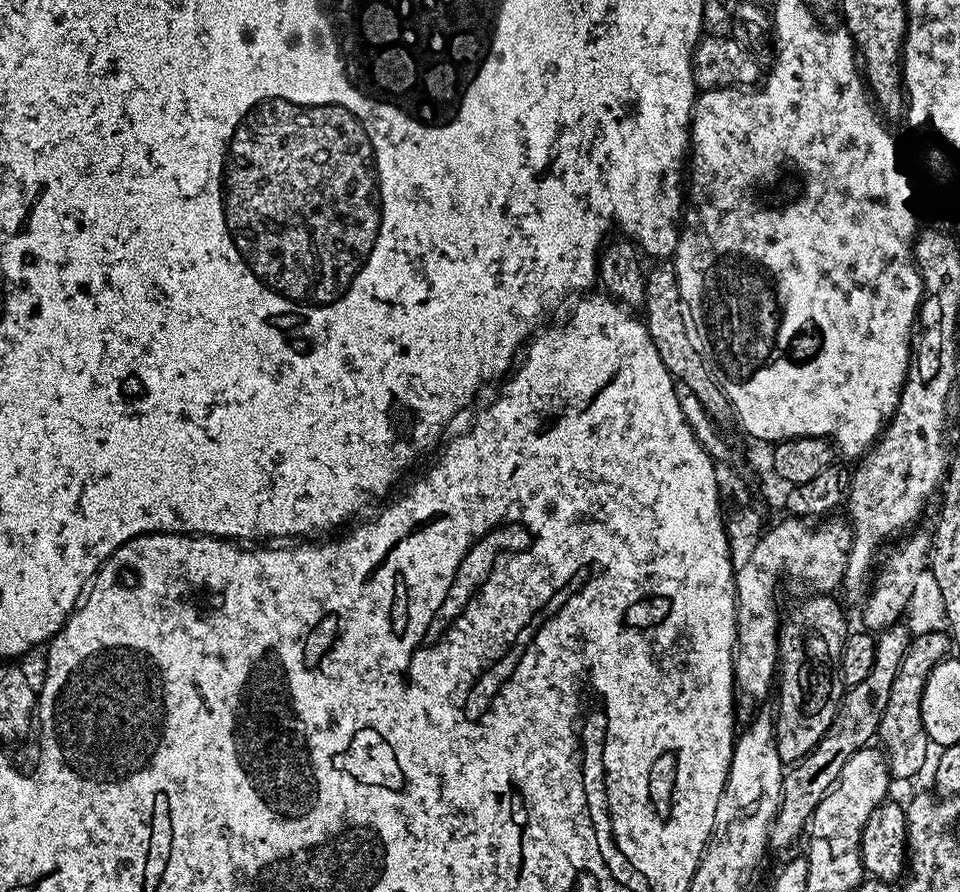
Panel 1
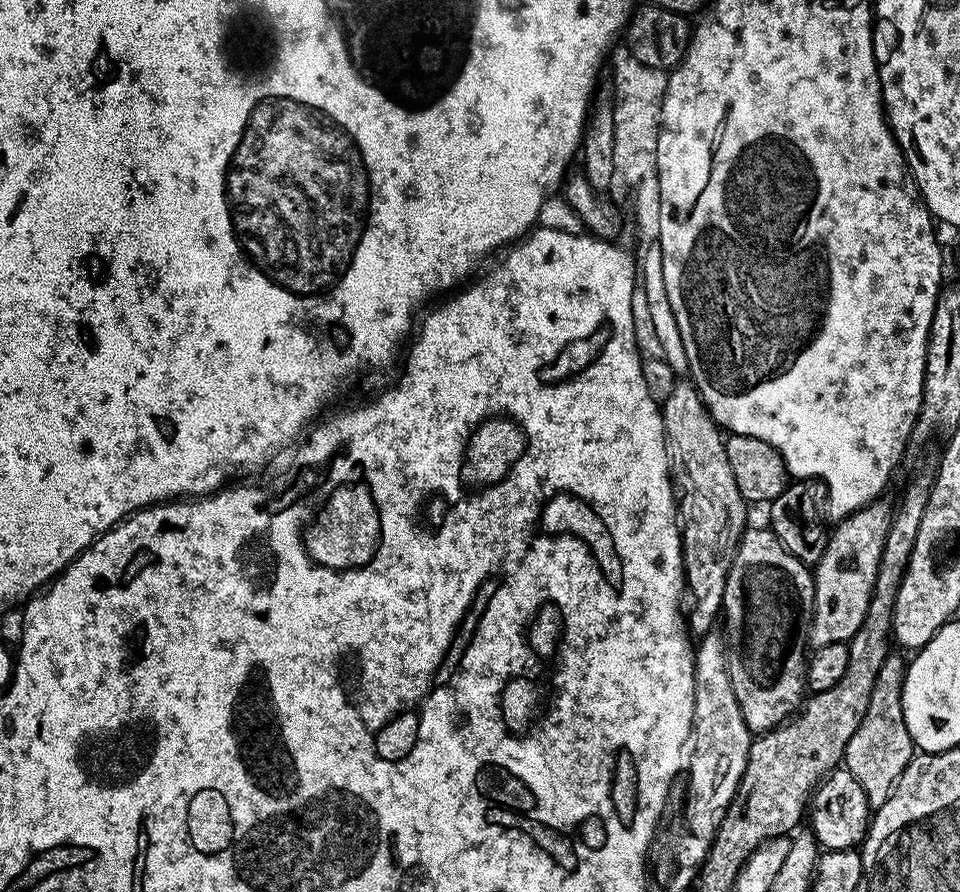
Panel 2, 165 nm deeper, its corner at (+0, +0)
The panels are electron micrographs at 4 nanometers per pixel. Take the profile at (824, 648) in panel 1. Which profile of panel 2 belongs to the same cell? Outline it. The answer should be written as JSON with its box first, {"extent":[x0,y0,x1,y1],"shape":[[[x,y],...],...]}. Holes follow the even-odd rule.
{"extent":[722,526,815,734],"shape":[[[752,526],[745,531],[726,578],[722,624],[724,620],[730,686],[734,686],[734,698],[738,698],[746,726],[754,734],[773,732],[784,721],[791,720],[806,699],[810,655],[808,630],[812,626],[815,581],[813,569],[794,558],[771,527]]]}

